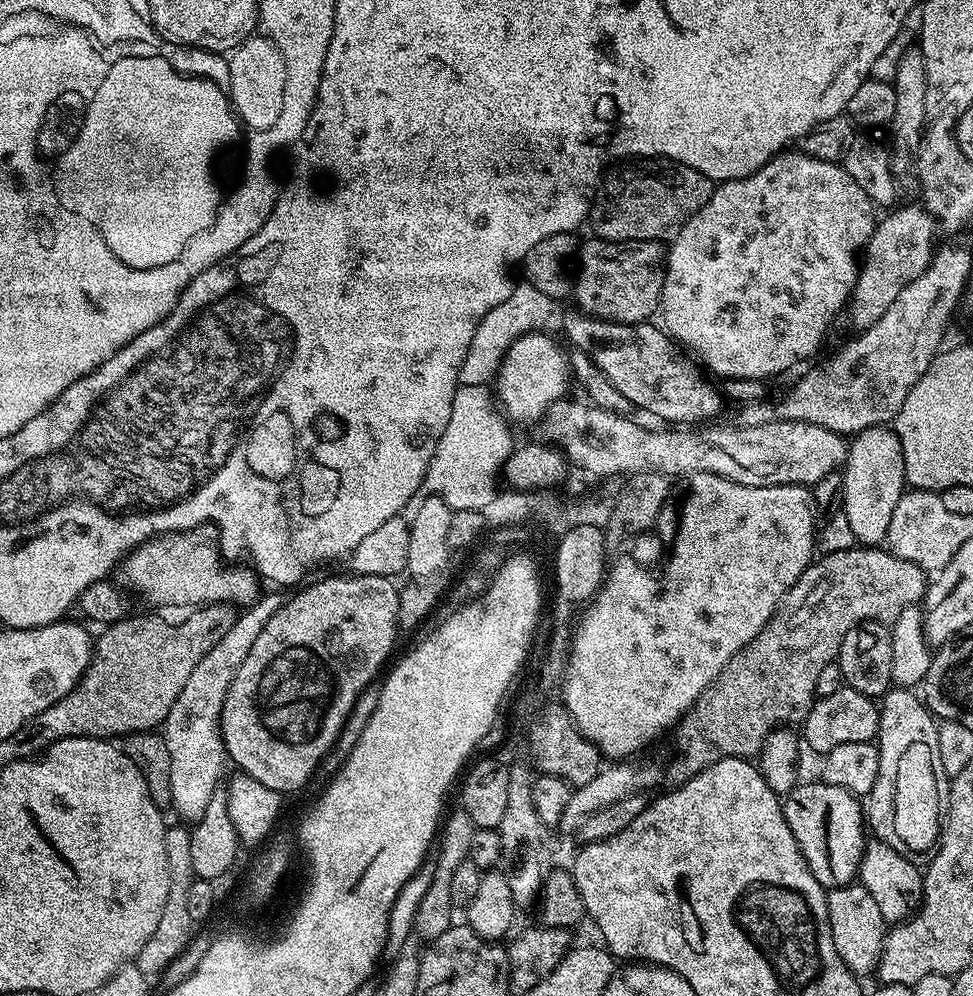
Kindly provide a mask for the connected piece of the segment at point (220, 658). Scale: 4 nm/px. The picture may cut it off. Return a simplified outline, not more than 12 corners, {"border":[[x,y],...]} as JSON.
{"border":[[265,591],[194,666],[164,719],[170,808],[200,820],[226,765],[220,715],[283,595]]}

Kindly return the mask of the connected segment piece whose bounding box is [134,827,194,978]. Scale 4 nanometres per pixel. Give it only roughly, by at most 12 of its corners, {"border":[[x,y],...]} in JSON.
{"border":[[165,831],[170,894],[134,966],[149,978],[192,941],[191,831]]}

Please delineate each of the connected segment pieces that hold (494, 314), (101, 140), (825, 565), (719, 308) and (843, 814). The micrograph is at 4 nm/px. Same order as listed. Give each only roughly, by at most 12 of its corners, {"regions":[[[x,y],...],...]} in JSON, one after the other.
{"regions":[[[525,280],[480,320],[461,385],[489,385],[513,342],[554,302]],[[154,62],[106,86],[60,168],[64,204],[128,264],[212,222],[226,91]],[[880,546],[813,559],[676,725],[679,786],[803,725],[818,673],[929,577]],[[786,150],[673,237],[662,328],[768,380],[845,311],[876,207]],[[800,782],[783,797],[820,885],[853,883],[866,812],[842,786]]]}

